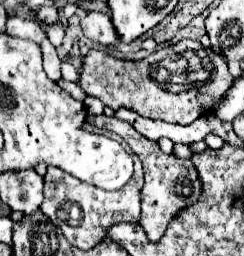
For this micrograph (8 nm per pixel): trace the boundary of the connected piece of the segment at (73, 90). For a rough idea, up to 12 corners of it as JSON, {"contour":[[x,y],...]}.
{"contour":[[66,80],[56,82],[60,88],[64,88],[72,98],[84,100],[84,90]]}

